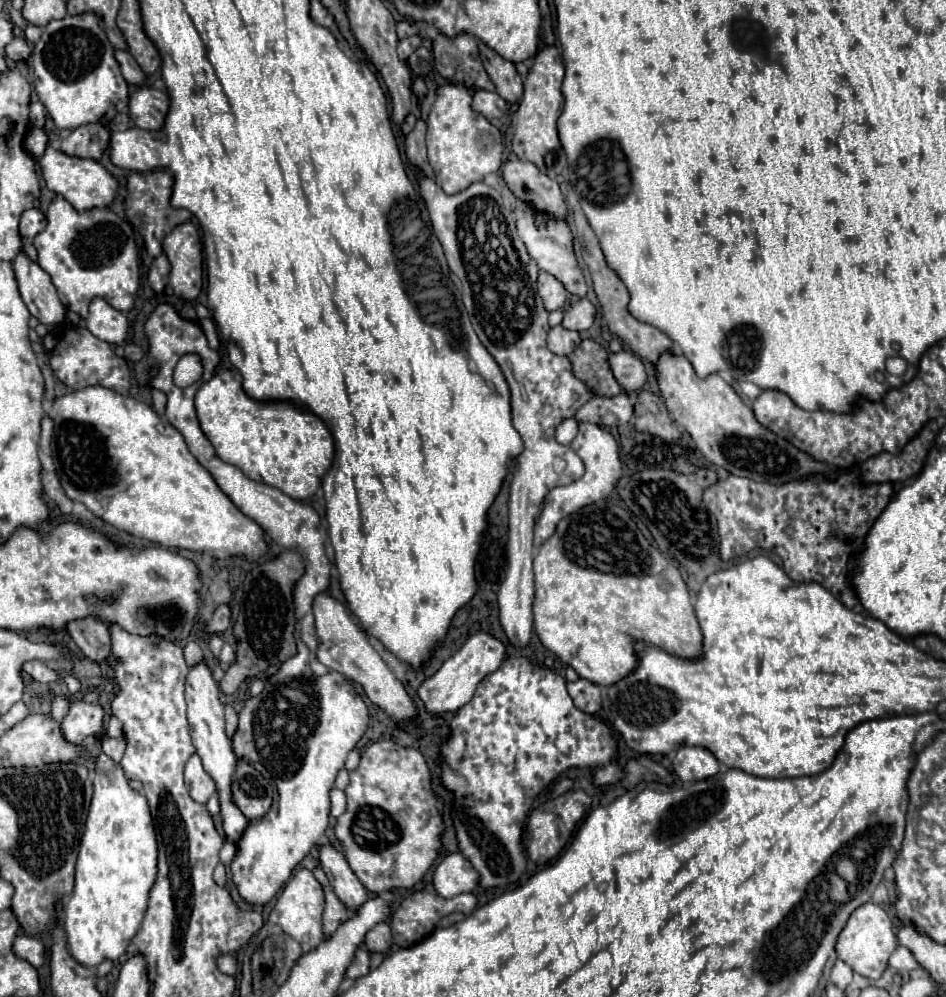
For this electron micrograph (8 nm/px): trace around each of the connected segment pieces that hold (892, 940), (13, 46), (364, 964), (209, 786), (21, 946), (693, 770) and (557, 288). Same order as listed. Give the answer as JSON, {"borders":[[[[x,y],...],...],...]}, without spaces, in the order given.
{"borders":[[[[867,902],[851,914],[845,928],[841,930],[839,940],[837,940],[837,956],[843,962],[847,962],[857,974],[877,980],[885,972],[887,960],[897,946],[899,946],[899,942],[895,936],[895,926],[893,926],[891,916],[885,912],[885,908],[881,908],[873,902]]],[[[15,36],[13,42],[9,42],[9,46],[5,46],[5,54],[13,62],[25,62],[31,56],[31,46],[25,42],[25,38]]],[[[359,948],[353,956],[353,962],[347,966],[345,970],[345,976],[355,980],[355,978],[361,978],[369,972],[369,952],[365,948]]],[[[193,754],[185,766],[185,782],[189,788],[189,794],[195,802],[205,804],[211,794],[215,792],[215,784],[213,780],[207,776],[207,772],[201,766],[201,758],[197,754]]],[[[19,936],[13,944],[13,950],[19,958],[31,962],[35,968],[43,966],[43,962],[45,962],[45,946],[41,940],[37,940],[33,936]]],[[[683,746],[673,758],[673,770],[683,782],[703,780],[719,772],[717,758],[699,746]]],[[[539,272],[537,292],[541,294],[541,300],[543,300],[543,304],[545,304],[545,308],[547,308],[549,312],[565,306],[567,290],[565,290],[565,286],[563,286],[557,278],[553,278],[551,274],[547,274],[547,272]]]]}

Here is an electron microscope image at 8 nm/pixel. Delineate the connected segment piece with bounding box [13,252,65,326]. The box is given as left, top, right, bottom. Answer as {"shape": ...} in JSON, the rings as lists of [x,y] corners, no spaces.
{"shape":[[[19,252],[13,258],[13,272],[19,284],[19,294],[31,316],[35,316],[41,324],[59,326],[65,320],[65,308],[49,274],[45,274],[45,270],[41,270],[41,266],[25,252]]]}

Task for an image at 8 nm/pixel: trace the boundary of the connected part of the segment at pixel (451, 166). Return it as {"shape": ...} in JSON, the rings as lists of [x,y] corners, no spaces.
{"shape":[[[462,84],[442,85],[437,88],[437,98],[427,118],[427,156],[445,194],[457,194],[501,166],[501,132],[485,116],[471,110],[472,99],[471,91]]]}

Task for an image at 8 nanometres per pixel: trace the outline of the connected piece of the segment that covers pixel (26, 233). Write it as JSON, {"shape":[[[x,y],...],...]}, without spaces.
{"shape":[[[37,208],[25,210],[25,212],[21,214],[19,234],[21,234],[25,240],[33,240],[33,236],[37,236],[43,228],[45,228],[45,216],[43,216]]]}

